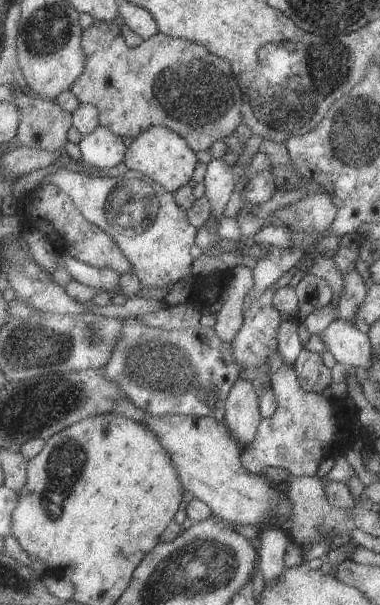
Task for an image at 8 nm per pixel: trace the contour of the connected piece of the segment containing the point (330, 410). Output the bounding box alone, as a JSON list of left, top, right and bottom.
[242,349,360,476]

